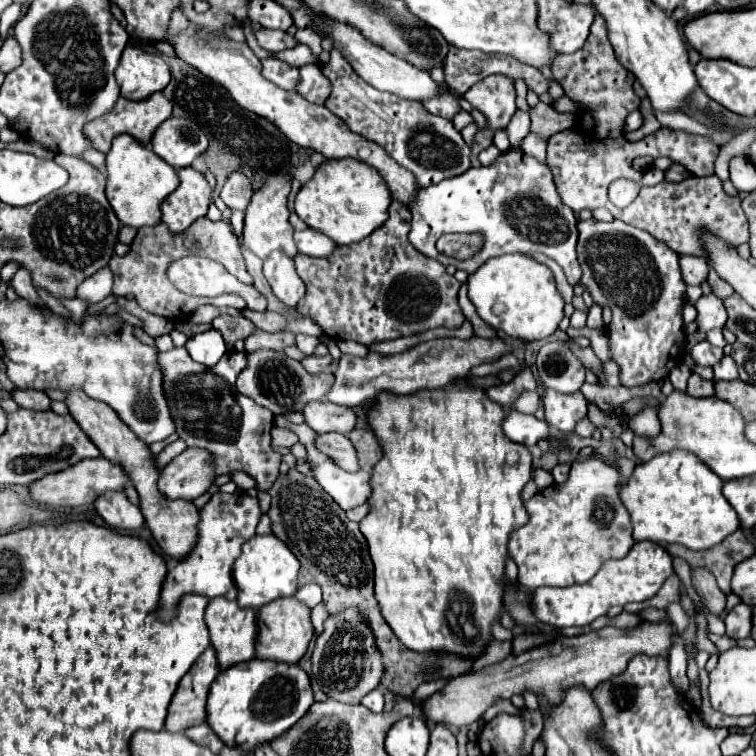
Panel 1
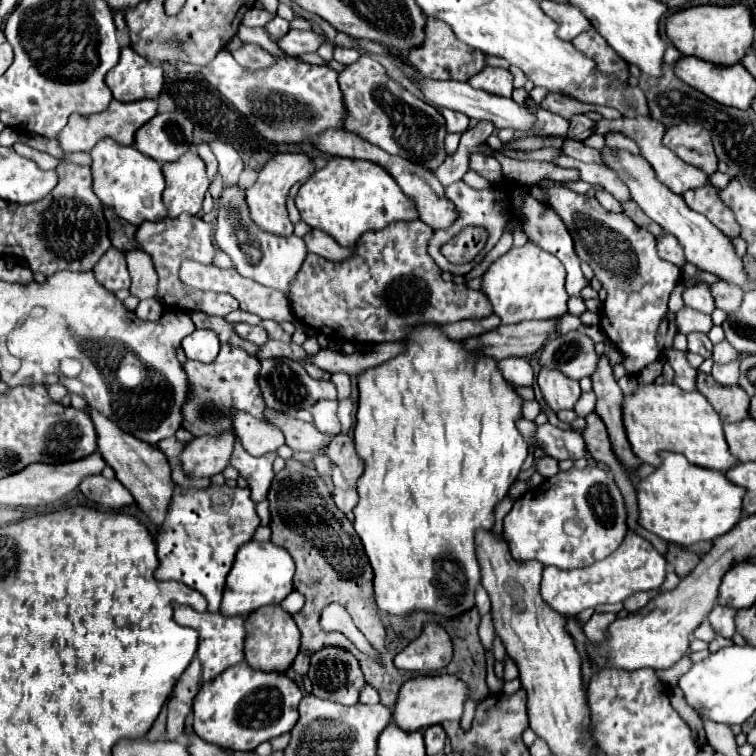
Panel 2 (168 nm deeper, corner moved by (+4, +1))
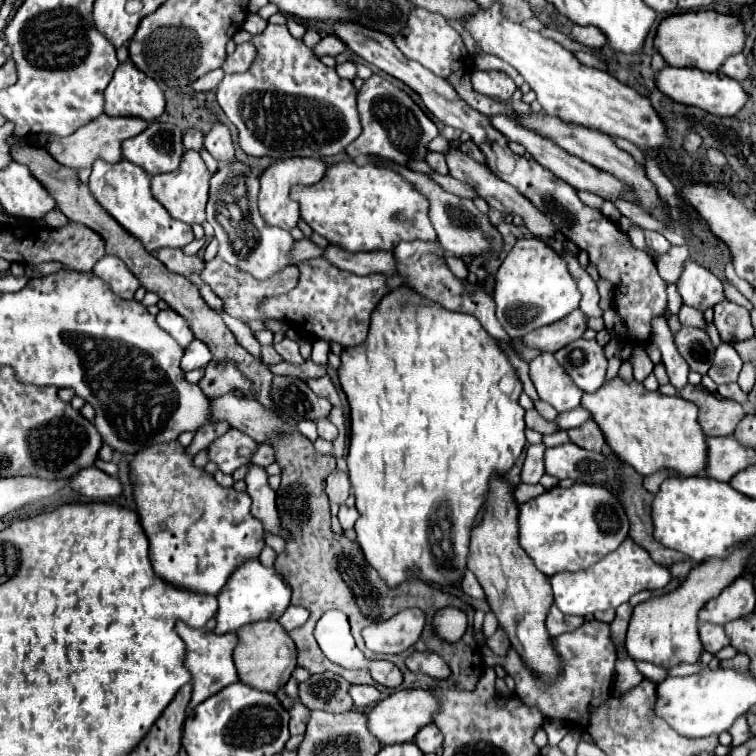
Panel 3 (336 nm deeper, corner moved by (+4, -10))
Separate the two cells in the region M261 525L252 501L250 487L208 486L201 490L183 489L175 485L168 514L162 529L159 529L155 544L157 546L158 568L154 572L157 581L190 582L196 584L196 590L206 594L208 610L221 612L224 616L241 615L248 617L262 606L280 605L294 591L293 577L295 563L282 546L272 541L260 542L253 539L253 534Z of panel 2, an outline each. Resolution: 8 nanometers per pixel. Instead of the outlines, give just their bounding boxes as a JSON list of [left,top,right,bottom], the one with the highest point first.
[[154,485,261,612],[219,540,295,617]]

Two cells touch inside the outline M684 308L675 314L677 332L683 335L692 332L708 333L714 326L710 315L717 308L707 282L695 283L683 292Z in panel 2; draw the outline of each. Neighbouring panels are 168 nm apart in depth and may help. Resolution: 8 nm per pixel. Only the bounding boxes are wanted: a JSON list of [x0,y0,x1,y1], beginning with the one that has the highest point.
[[683,282,717,316],[675,306,714,335]]

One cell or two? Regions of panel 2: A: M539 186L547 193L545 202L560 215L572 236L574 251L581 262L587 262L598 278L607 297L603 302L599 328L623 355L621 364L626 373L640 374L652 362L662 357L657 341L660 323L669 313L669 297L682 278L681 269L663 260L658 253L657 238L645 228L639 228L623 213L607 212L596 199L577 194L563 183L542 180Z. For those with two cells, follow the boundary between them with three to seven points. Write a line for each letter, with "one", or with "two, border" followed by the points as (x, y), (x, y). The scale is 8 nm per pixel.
A: one

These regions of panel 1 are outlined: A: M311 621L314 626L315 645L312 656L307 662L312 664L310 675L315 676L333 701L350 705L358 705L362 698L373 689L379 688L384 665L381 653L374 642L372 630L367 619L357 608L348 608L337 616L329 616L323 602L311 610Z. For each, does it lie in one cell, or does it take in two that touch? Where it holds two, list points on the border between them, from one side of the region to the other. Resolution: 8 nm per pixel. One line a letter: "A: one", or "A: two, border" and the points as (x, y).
A: two, border (328, 615), (323, 622), (323, 630), (315, 638)

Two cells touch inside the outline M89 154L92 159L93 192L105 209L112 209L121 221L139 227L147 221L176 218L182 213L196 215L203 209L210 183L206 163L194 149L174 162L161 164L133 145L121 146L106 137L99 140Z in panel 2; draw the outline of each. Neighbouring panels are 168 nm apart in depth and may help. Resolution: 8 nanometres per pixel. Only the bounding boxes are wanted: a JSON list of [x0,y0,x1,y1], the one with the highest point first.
[[89,137,168,227],[162,149,210,218]]

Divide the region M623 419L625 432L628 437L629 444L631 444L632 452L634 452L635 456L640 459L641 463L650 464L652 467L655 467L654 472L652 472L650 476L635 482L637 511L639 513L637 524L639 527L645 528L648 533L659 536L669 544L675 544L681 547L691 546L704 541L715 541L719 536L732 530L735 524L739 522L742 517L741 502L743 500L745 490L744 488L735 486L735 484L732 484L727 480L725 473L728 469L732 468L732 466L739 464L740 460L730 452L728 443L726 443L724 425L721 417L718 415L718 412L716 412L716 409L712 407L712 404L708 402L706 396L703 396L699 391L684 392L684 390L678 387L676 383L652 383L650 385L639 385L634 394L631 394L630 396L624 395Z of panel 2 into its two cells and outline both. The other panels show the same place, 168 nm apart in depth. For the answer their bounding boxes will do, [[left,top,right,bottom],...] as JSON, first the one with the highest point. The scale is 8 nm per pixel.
[[623,383,740,473],[635,451,745,547]]

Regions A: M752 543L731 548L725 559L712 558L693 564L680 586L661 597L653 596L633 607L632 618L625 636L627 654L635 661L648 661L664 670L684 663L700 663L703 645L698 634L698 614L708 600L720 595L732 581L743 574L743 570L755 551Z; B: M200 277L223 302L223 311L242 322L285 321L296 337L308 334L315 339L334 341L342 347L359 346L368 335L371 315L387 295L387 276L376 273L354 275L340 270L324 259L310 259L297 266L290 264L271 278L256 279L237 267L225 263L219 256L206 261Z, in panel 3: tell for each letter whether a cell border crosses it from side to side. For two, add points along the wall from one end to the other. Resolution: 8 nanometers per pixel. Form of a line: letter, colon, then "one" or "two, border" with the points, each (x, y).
A: one
B: two, border (297, 265), (298, 280), (292, 288), (259, 301), (258, 309), (263, 321)

